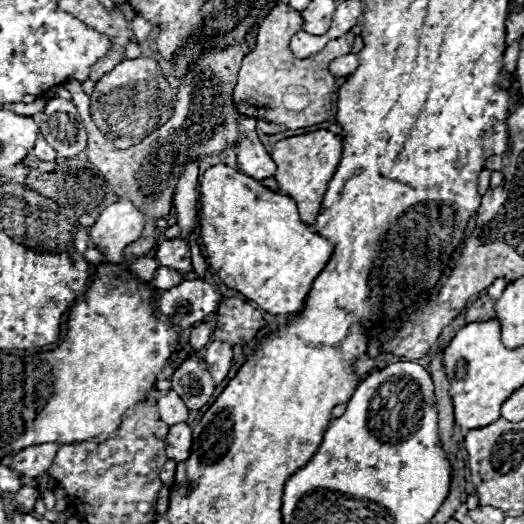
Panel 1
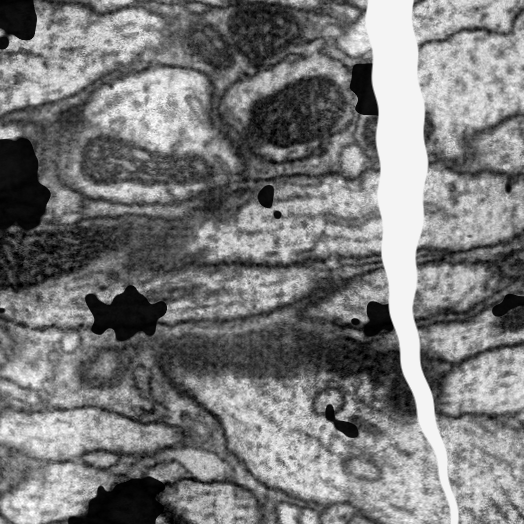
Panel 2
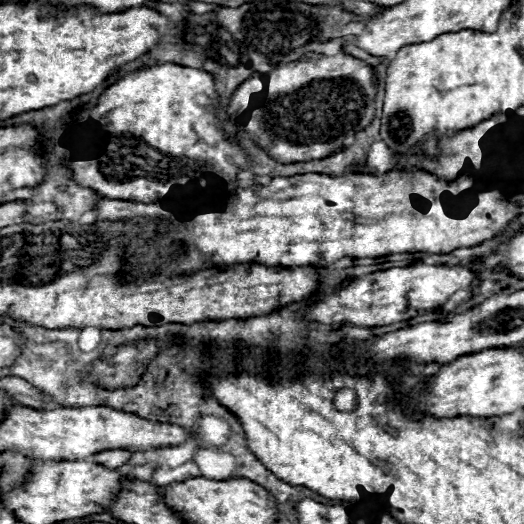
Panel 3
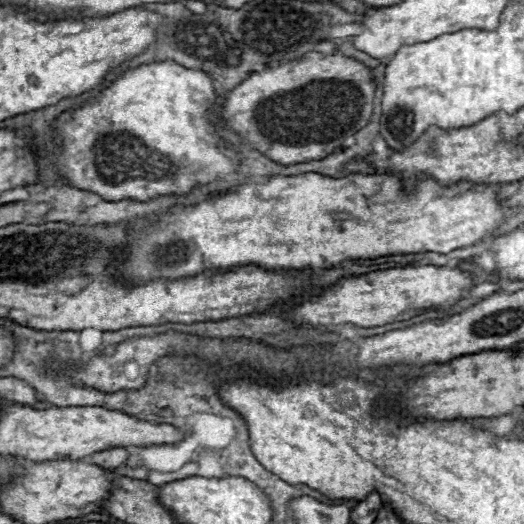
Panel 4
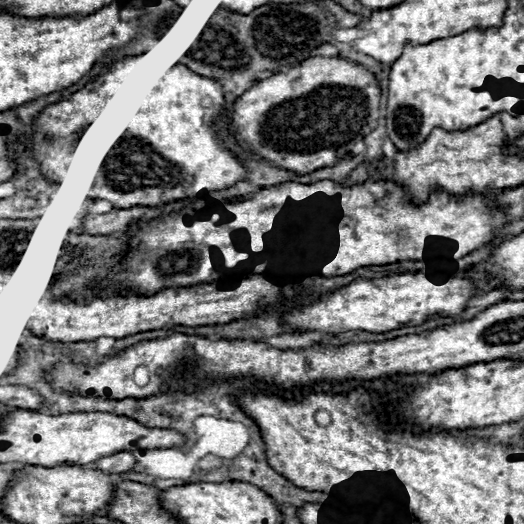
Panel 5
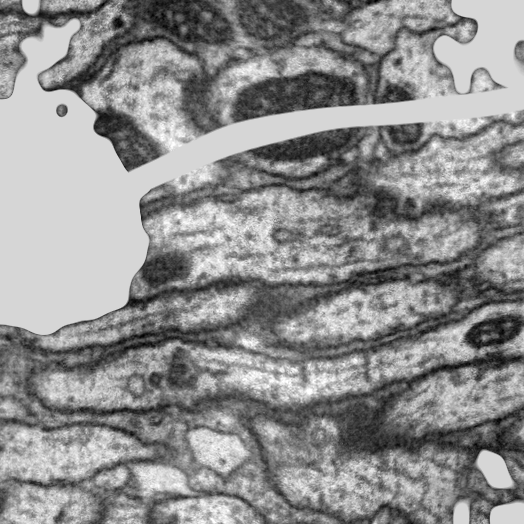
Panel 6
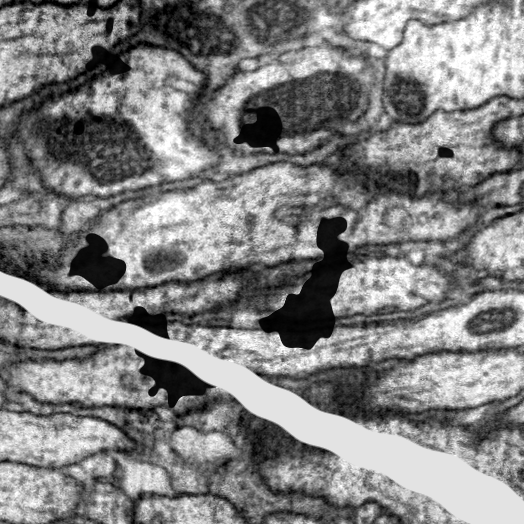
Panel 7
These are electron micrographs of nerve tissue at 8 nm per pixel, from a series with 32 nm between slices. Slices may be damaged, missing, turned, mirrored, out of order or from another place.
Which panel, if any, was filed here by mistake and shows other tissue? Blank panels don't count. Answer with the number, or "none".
1

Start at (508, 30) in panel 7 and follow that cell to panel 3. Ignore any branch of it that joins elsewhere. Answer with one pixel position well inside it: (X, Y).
(439, 87)

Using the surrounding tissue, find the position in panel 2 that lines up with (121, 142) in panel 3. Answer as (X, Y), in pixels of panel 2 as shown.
(106, 143)

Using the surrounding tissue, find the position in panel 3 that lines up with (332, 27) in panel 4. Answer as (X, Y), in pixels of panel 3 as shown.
(332, 27)

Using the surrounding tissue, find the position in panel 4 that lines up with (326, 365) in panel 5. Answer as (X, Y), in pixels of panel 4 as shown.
(316, 360)

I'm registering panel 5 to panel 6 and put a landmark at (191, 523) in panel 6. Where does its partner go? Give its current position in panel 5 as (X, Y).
(195, 509)

